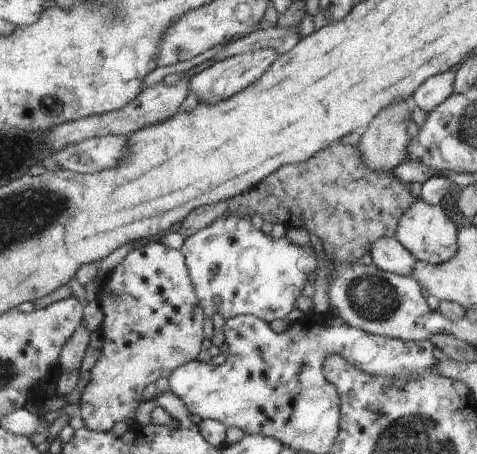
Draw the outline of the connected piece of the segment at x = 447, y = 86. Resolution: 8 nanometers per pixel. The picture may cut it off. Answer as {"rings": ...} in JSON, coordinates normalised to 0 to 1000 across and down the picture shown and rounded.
{"rings":[[[945,154],[901,170],[864,205],[870,236],[891,249],[904,249],[920,236],[920,229],[948,211],[950,181],[952,165]]]}

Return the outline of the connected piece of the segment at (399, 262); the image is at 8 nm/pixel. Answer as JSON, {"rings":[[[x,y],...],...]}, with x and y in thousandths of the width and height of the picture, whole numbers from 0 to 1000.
{"rings":[[[824,522],[790,529],[771,562],[788,590],[841,610],[860,610],[874,577]]]}

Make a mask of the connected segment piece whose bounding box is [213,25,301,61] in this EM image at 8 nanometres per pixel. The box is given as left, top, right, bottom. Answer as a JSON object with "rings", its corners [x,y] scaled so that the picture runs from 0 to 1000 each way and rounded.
{"rings":[[[574,55],[570,62],[560,62],[560,66],[532,68],[484,90],[447,128],[453,134],[463,134],[516,112],[545,108],[570,108],[585,123],[610,110],[629,86],[631,79],[627,79],[623,62],[579,59]]]}

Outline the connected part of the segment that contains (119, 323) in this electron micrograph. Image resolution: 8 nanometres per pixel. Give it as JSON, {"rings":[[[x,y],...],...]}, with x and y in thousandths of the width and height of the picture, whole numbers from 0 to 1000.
{"rings":[[[321,533],[275,555],[275,559],[245,586],[243,597],[208,632],[203,656],[220,692],[218,714],[210,729],[218,747],[218,760],[214,762],[212,786],[191,815],[193,830],[174,859],[170,892],[159,907],[166,910],[166,916],[174,930],[178,930],[180,943],[195,949],[229,949],[237,938],[245,938],[245,934],[264,934],[270,941],[281,941],[285,936],[285,914],[289,912],[291,894],[302,881],[302,866],[308,850],[314,850],[319,844],[329,844],[338,833],[352,833],[371,811],[388,804],[392,797],[409,797],[409,789],[413,789],[413,780],[417,780],[417,771],[421,771],[417,758],[421,758],[421,749],[426,749],[426,736],[421,736],[426,687],[415,674],[413,652],[409,650],[398,610],[392,608],[392,577],[384,555],[363,551],[363,546],[354,546],[354,542],[346,542],[346,537],[338,533]]]}

